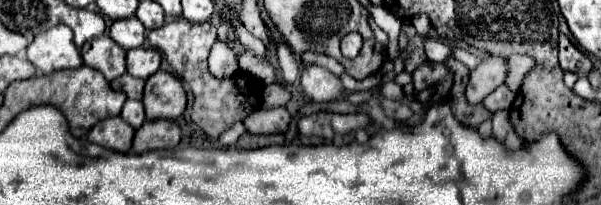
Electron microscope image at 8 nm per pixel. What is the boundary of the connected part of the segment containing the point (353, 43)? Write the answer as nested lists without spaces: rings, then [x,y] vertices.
[[[349,32],[341,38],[341,52],[345,58],[355,58],[363,46],[363,38],[357,32]]]

